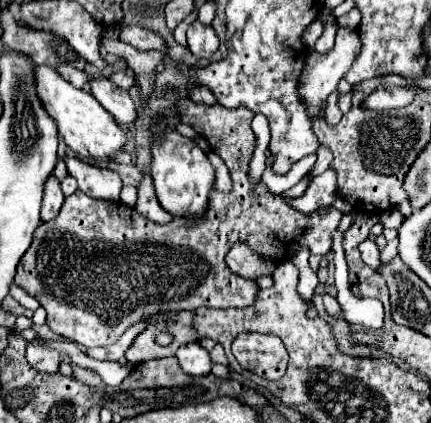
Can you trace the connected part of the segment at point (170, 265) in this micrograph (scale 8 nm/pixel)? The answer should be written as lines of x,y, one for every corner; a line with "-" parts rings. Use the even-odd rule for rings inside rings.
178,99
176,113
180,123
190,125
198,135
206,137
210,149
220,155
230,171
232,177
232,191
230,193
210,193
208,213
196,227
186,227
180,217
174,217
166,225
152,223
122,203
108,203
96,201
86,197
82,191
72,193
64,199
64,205
56,219
48,223
40,223
34,233
34,241
20,259
16,267
16,285
22,287
26,293
36,297
48,313
46,325
82,345
82,347
100,347
112,345
120,335
134,325
136,321
144,321
156,313
170,313
170,311
192,311
196,307
242,307
252,305
256,301
258,283
256,279
246,279
232,273
226,265
226,253
232,249
236,241
244,241
256,253
272,259
272,263
282,263
290,259
298,249
308,247
314,255
326,255
332,247
332,233
336,231
342,213
332,205
326,207
326,213
320,215
314,211
312,215
304,215
280,195
268,195
264,183
252,185
248,177
248,165
256,147
256,137
252,133
250,121
254,113
250,109
226,109
222,105
200,105
188,99

